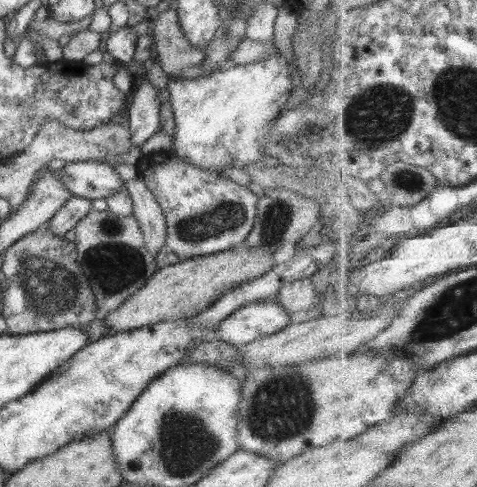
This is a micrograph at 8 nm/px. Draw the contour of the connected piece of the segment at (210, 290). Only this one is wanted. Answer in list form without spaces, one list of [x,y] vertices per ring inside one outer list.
[[[238,247],[202,257],[182,259],[158,268],[143,286],[126,298],[117,311],[113,310],[103,318],[103,324],[108,328],[106,334],[112,335],[167,320],[191,319],[214,304],[229,289],[264,275],[273,266],[272,253],[271,250],[265,251],[265,248]]]

